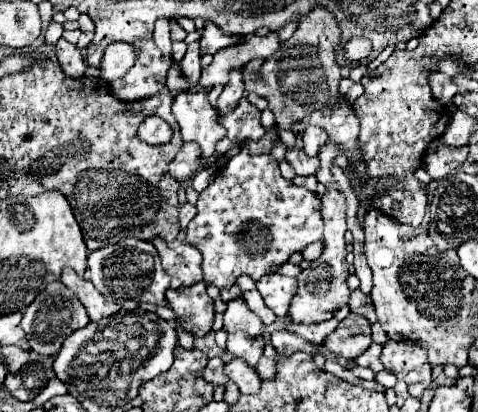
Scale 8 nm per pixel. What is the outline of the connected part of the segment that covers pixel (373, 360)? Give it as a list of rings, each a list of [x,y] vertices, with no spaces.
[[[373,343],[361,357],[357,357],[355,359],[355,363],[357,365],[361,365],[361,367],[369,367],[369,369],[373,369],[375,373],[377,371],[381,371],[381,369],[385,369],[383,367],[383,363],[381,363],[381,359],[379,359],[379,355],[381,355],[381,345],[377,345],[377,343]]]

